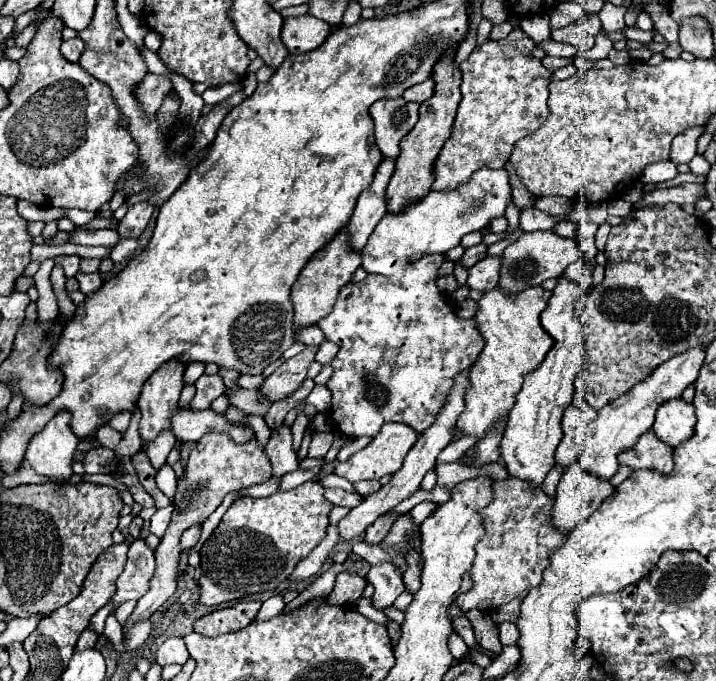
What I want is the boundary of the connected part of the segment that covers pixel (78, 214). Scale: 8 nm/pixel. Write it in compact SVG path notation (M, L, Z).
M66 209L66 213L68 213L68 217L70 217L70 221L74 223L74 225L86 225L88 221L92 221L94 217L96 217L96 213L94 211L82 211L82 209Z

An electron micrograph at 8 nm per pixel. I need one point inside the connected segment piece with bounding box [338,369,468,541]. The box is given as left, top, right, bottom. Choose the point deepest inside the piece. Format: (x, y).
(421, 458)

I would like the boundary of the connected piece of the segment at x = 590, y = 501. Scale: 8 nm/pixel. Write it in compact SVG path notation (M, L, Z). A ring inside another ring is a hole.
M572 463L556 487L550 525L570 535L600 507L608 495L612 495L612 491L614 487L610 481L604 483L604 479L592 479L592 475L584 475L584 471L580 471L578 463Z

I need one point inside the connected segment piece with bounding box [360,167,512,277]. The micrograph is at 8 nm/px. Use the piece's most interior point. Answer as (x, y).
(436, 223)

